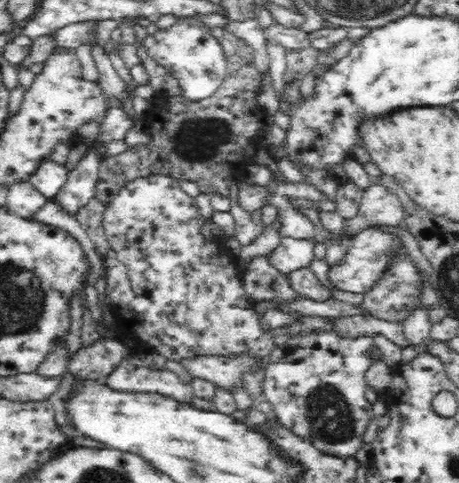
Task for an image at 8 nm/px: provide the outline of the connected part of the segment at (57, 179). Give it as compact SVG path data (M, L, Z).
M49 156L42 157L38 167L30 173L28 179L34 187L41 191L47 198L56 195L67 179L68 169Z

